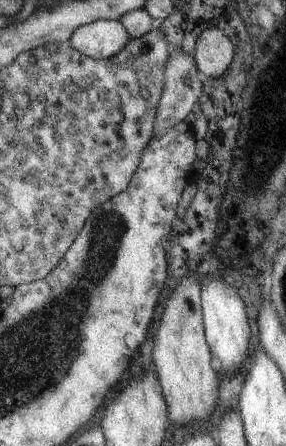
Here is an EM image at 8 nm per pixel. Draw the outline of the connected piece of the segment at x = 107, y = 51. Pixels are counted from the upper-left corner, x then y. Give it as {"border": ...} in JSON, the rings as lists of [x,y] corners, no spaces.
{"border":[[[99,19],[76,28],[69,41],[83,56],[101,60],[117,54],[130,39],[120,19]]]}

